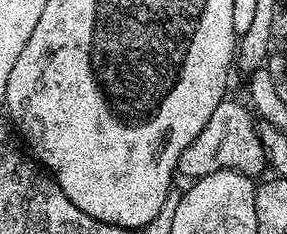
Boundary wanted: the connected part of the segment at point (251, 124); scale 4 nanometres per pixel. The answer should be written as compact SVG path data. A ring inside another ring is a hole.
M224 98L217 109L213 109L213 117L205 121L205 129L201 129L201 133L193 137L189 149L181 153L177 171L187 181L194 181L218 171L240 171L242 175L259 177L263 170L268 170L267 154L259 140L257 119L252 108L246 102L238 103L231 98Z

